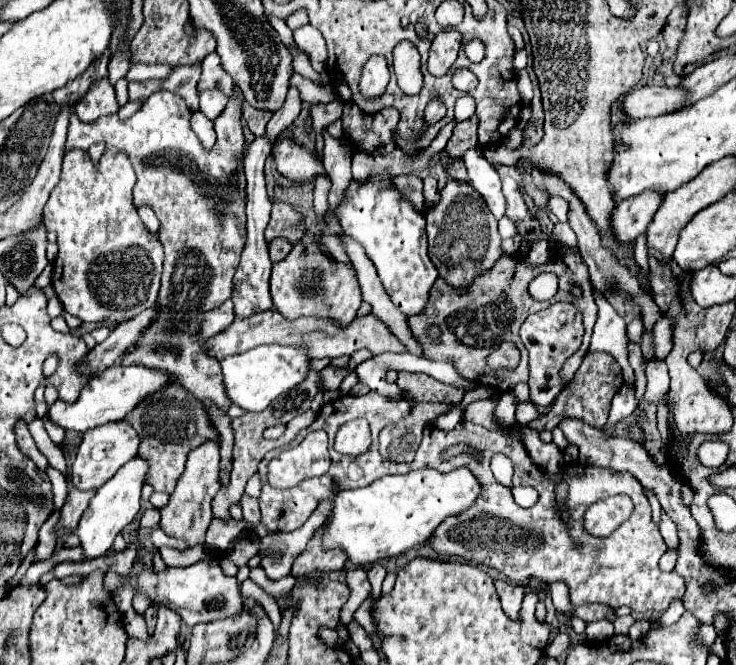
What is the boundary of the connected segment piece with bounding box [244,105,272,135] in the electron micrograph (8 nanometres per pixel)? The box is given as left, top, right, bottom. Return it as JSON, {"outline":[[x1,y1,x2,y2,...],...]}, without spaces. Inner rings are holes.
{"outline":[[248,105,248,111,244,113,244,119,248,121,248,127,250,127,250,131,254,135,262,135,266,123,270,121,270,115,272,115,270,111,258,111,258,109,254,109,254,107]]}

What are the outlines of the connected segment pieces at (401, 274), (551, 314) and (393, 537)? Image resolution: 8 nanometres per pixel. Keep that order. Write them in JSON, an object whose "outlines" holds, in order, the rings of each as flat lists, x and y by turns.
{"outlines":[[[390,173,372,175,364,183,352,179,342,201,334,209,334,217,342,231,364,247,368,259,376,265,390,301,404,315,416,315,424,309,426,293,438,277,438,267,432,263,428,253,424,215,390,183,390,179]],[[554,303,544,311,534,313,528,317,520,327,520,339,530,353,530,399,536,405,550,405,556,395,564,389,564,381,560,379,558,371,562,363,580,347,584,335,582,315,570,303]],[[426,467,406,475,386,475,362,489,342,491,334,501,330,527,324,533,324,549,342,547,352,565,368,565,382,557,400,555,428,541,446,517,470,509,480,491,482,485,468,467,458,467,448,473]]]}

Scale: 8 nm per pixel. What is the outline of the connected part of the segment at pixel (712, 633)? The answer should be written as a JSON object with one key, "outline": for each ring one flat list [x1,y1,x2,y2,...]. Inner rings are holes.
{"outline":[[700,623,698,633,700,633,698,643,714,643,714,639,718,639,718,633,716,633,716,629,712,625,702,625]]}

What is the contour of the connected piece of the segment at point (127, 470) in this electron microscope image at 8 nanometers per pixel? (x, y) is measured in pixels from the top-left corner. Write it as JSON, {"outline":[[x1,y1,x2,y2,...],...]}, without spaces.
{"outline":[[136,455,126,465,122,465,122,469,118,469,116,475,110,477,110,481,106,481,106,485,102,485,96,491,96,495,92,497,92,501,90,501,88,509,84,511,84,515,78,523,78,529,76,529,76,535,80,537,80,545,88,559,100,557,108,549,112,549,114,537,138,515,146,471,148,471,148,463,140,455]]}

